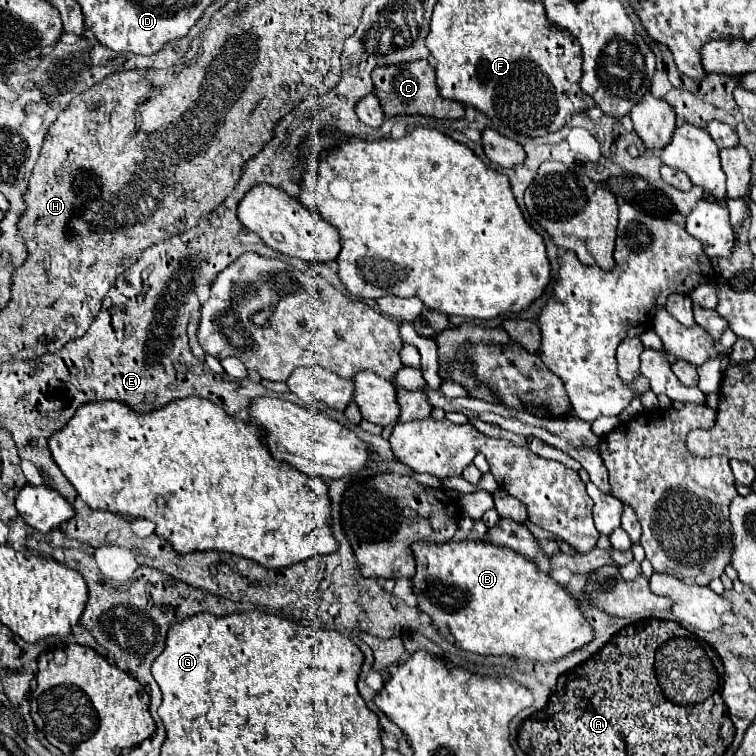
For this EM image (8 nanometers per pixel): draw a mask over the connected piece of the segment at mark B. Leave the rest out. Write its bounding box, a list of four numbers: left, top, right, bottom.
[411,541,593,661]

